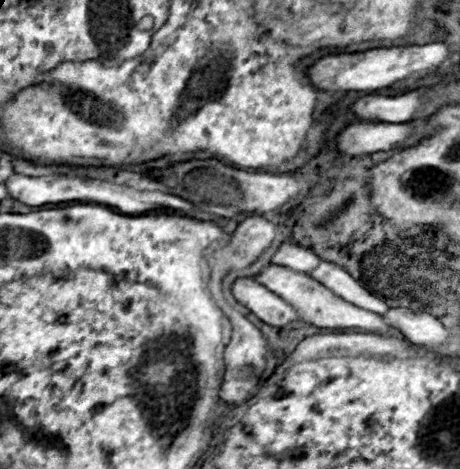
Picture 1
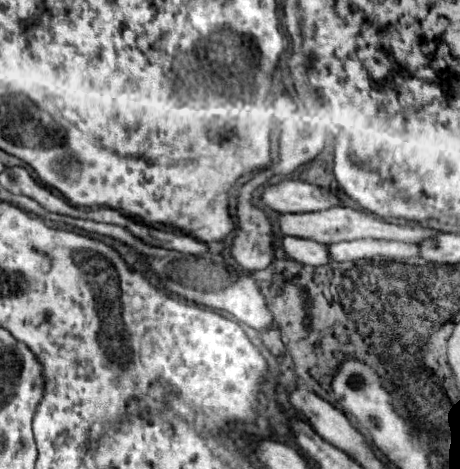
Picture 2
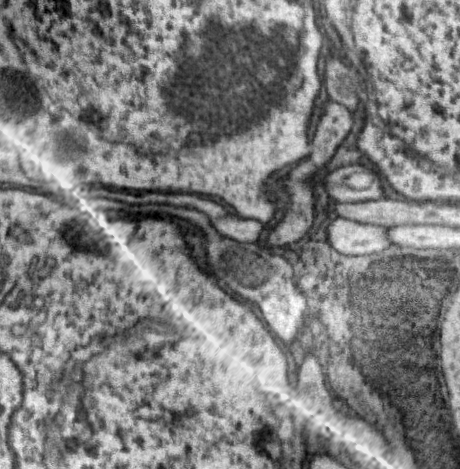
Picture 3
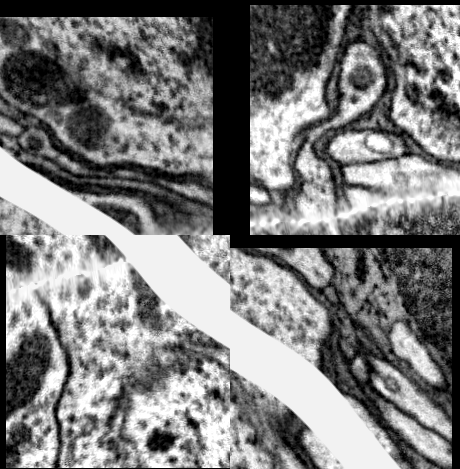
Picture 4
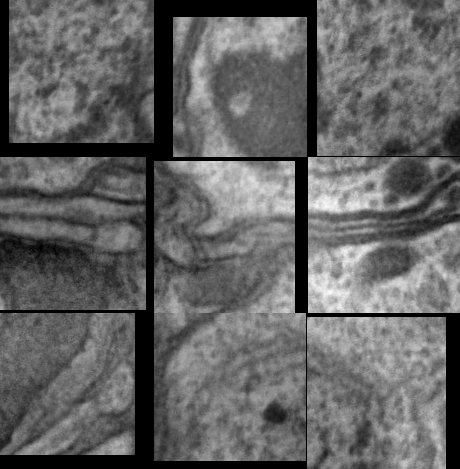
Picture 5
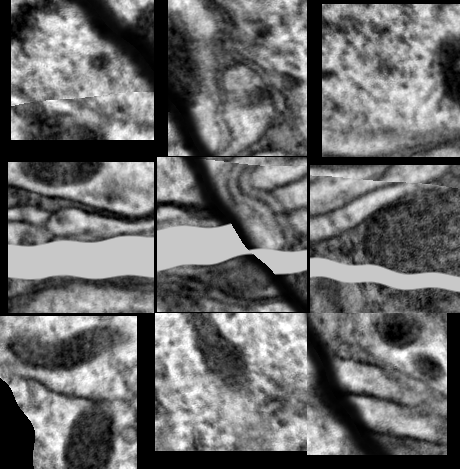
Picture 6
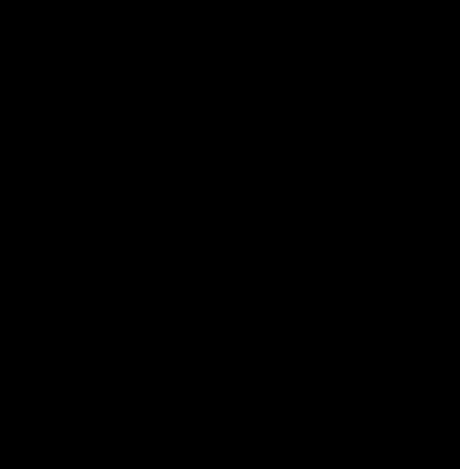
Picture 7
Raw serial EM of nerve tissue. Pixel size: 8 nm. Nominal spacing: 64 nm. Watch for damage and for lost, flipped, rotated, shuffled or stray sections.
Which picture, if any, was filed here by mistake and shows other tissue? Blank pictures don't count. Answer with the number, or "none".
none

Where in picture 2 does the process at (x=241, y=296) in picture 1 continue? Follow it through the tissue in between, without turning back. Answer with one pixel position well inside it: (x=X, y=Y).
(x=291, y=197)

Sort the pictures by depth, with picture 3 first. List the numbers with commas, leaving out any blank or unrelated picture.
3, 5, 4, 2, 6, 1

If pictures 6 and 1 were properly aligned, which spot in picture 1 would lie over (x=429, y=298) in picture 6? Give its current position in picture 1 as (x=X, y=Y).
(x=435, y=236)

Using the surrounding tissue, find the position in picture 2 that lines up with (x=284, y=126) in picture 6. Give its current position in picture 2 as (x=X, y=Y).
(x=318, y=165)

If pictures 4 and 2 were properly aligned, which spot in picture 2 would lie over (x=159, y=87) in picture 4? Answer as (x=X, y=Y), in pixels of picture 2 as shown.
(x=138, y=130)

